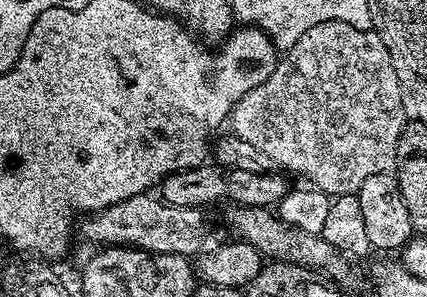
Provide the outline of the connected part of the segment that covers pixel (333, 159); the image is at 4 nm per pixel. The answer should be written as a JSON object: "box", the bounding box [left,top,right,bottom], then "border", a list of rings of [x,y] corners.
{"box":[231,21,406,198],"border":[[[346,21],[311,27],[295,47],[284,50],[275,71],[235,103],[231,114],[231,132],[239,139],[263,151],[274,166],[284,167],[290,174],[302,173],[310,186],[328,193],[330,198],[357,194],[370,175],[390,172],[396,166],[399,135],[406,124],[399,75],[395,75],[383,39],[377,32],[360,30]]]}

